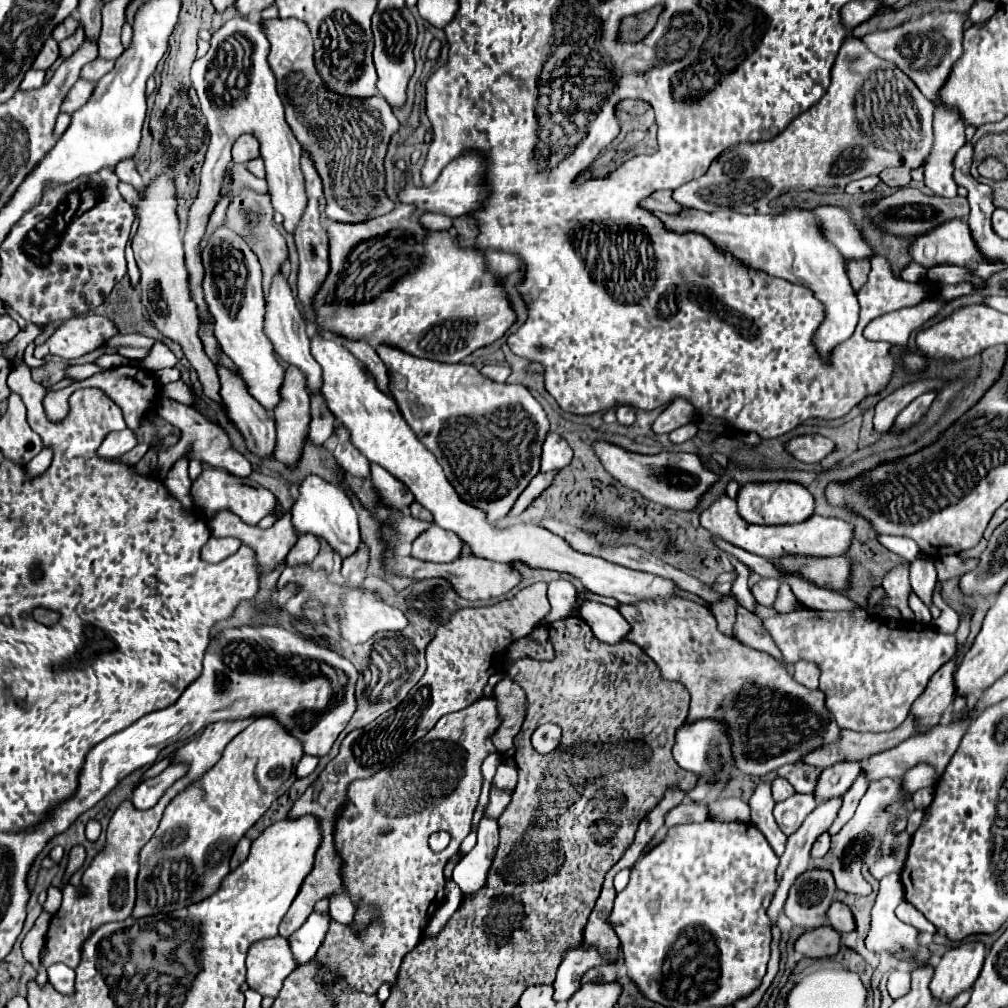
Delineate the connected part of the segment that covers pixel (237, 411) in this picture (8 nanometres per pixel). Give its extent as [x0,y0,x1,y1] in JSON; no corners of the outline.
[217,366,275,460]

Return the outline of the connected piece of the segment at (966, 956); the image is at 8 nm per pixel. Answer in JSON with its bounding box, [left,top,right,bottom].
[931,942,985,1002]

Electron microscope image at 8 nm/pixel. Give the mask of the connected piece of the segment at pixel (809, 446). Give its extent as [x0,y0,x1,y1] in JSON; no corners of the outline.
[785,434,835,464]

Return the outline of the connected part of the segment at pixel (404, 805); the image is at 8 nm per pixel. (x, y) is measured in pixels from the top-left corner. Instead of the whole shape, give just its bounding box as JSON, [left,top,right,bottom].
[315,698,499,994]

